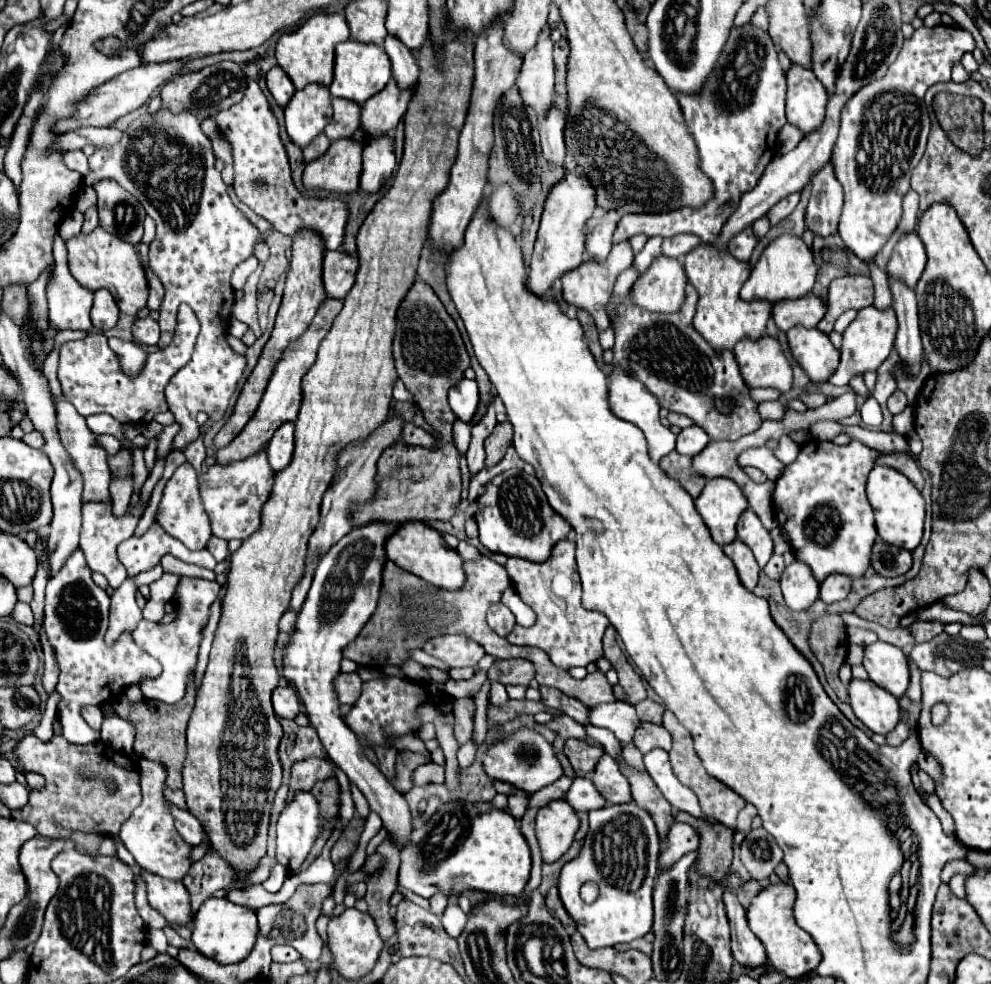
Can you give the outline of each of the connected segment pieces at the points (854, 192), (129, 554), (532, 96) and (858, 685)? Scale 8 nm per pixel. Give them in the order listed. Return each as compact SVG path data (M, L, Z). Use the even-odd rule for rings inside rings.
M941 24L933 28L922 26L905 40L887 74L863 86L845 104L831 162L845 190L839 236L859 260L873 260L903 216L903 196L909 190L911 172L921 160L929 136L929 116L923 104L927 88L949 82L953 62L973 48L975 40L965 29Z
M155 524L141 538L133 536L133 538L121 542L117 548L117 556L123 562L123 566L127 568L129 576L155 568L163 554L173 554L189 564L197 564L197 566L203 566L209 570L213 570L217 566L217 560L211 556L209 550L191 552L183 544L179 544L179 540L171 538L169 534L163 534L163 530L159 530L159 526L155 526Z
M543 30L535 48L531 48L525 54L521 72L515 80L515 86L521 94L523 104L533 108L539 116L545 116L551 110L551 104L553 104L553 56L551 56L551 52L553 52L553 42L549 40L549 30Z
M851 680L849 704L855 716L877 734L891 732L901 718L899 700L871 680Z

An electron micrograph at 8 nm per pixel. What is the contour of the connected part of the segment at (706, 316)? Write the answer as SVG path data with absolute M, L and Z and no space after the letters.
M697 246L683 260L687 280L695 286L699 300L697 312L693 316L693 328L707 340L713 350L733 350L733 346L743 340L759 340L765 336L767 320L771 318L771 302L753 300L743 302L739 290L749 278L749 264L735 260L729 252L717 252L711 246Z

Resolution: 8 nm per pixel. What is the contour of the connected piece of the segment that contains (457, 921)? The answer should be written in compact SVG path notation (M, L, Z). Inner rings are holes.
M459 895L449 896L449 904L447 904L447 908L445 908L443 916L441 916L443 928L445 928L447 934L453 936L453 938L457 938L457 936L463 932L467 920L469 920L469 914L465 914L465 912L459 908L458 898Z

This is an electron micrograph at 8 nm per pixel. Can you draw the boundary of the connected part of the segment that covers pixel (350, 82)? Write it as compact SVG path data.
M347 40L337 46L337 50L335 50L335 78L333 78L333 84L329 86L331 96L345 98L345 100L351 100L357 104L365 104L365 100L369 100L371 96L381 92L389 80L391 80L391 62L383 48L363 46L361 42L353 42L353 40Z

